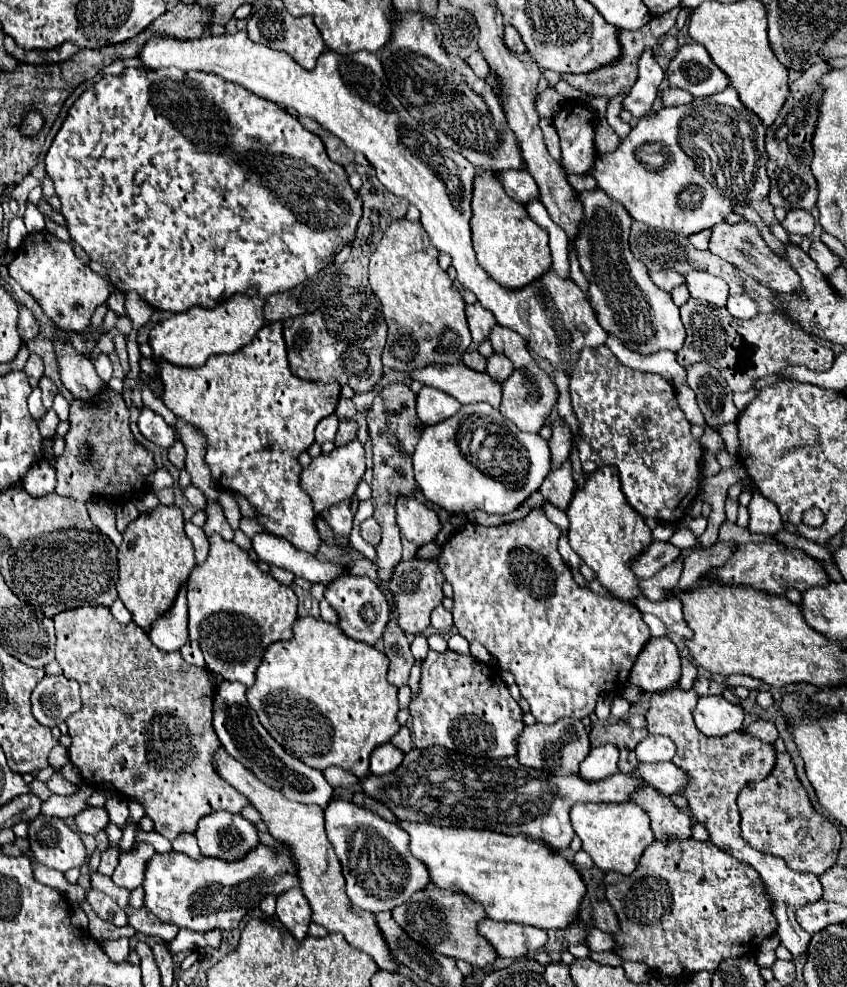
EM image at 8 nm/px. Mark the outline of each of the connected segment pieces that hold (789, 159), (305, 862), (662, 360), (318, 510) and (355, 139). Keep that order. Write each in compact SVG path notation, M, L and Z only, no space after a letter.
M817 63L809 67L797 81L789 85L789 97L779 113L779 117L773 121L773 125L767 129L765 145L769 151L769 179L771 179L771 193L769 203L773 207L783 207L785 211L803 209L811 211L817 203L817 183L809 169L813 151L811 151L811 135L817 121L817 99L821 97L821 87L817 85L817 79L827 73L827 63Z
M223 749L217 751L217 755L215 755L215 767L217 767L219 775L227 783L231 783L239 793L243 793L251 801L251 805L263 815L263 821L265 821L271 837L275 841L287 843L293 849L293 859L295 859L295 863L299 863L297 873L301 875L301 891L303 891L303 895L307 895L307 901L313 909L311 919L315 923L327 927L329 933L341 933L349 945L369 953L379 963L381 969L395 971L397 963L389 955L385 941L381 939L381 933L377 931L375 915L355 907L349 901L349 897L345 895L345 877L341 873L341 863L337 861L335 849L325 833L323 809L317 805L301 805L301 803L287 801L281 793L273 791L271 787L261 783L255 775L251 775L239 761L229 757Z
M609 335L609 343L607 347L617 355L617 359L637 371L649 371L649 373L657 373L661 375L665 381L669 381L673 387L681 387L687 383L687 373L685 369L677 363L675 353L669 351L661 351L657 355L633 355L633 351L625 349L615 337Z
M355 439L349 445L333 449L329 455L315 457L309 463L309 467L303 467L301 489L311 497L315 515L321 515L325 509L351 499L355 495L357 485L363 479L363 475L365 475L365 453L363 453L363 445Z
M237 31L233 35L203 35L199 39L175 39L171 35L155 35L151 37L137 55L145 69L161 69L161 67L177 67L183 71L207 71L215 73L231 83L237 83L245 87L247 91L255 93L257 97L269 99L287 111L295 115L309 117L317 121L321 127L337 135L349 149L359 151L367 157L367 161L375 167L377 179L397 197L407 199L411 205L415 205L421 213L421 223L431 237L433 247L437 247L439 253L447 253L453 259L453 267L457 269L457 281L465 285L465 289L473 291L481 305L485 305L497 319L497 323L511 327L513 331L519 331L519 335L527 341L527 345L541 357L545 357L555 369L565 371L571 377L571 369L579 361L579 355L585 347L601 347L607 341L607 333L597 323L593 309L589 307L589 301L585 293L575 285L571 277L559 277L555 269L549 269L547 273L537 277L531 285L525 285L521 289L507 289L499 285L495 279L485 273L485 269L477 263L473 245L471 245L471 191L465 191L465 177L459 173L459 161L455 161L455 151L445 149L437 143L437 137L431 131L425 131L411 115L407 115L407 109L399 103L399 99L389 89L389 81L385 75L385 69L381 61L373 53L353 53L353 55L341 55L335 51L325 49L319 59L317 67L307 71L299 63L295 63L285 51L269 49L267 45L255 43L247 37L247 31Z

